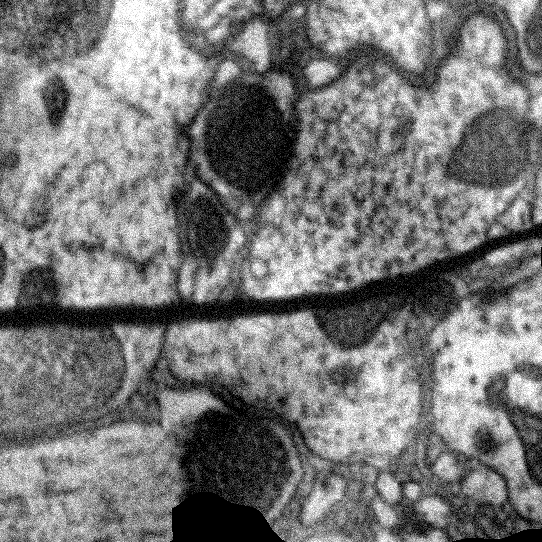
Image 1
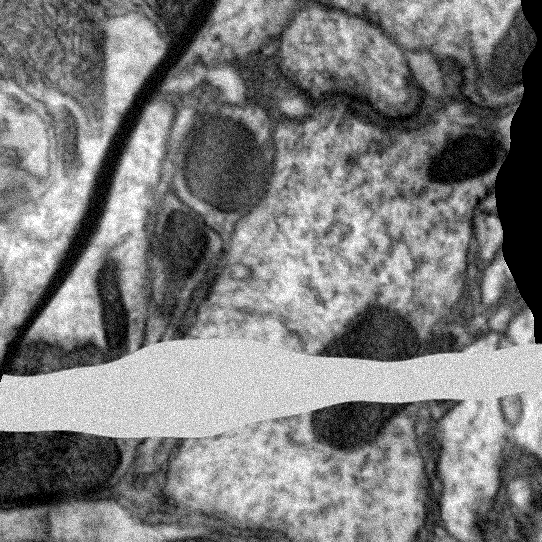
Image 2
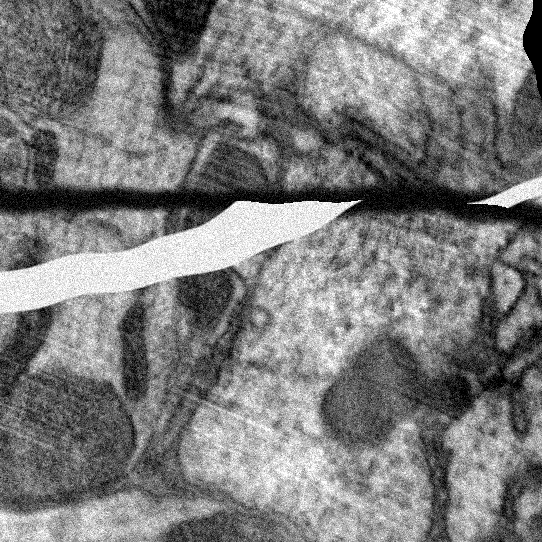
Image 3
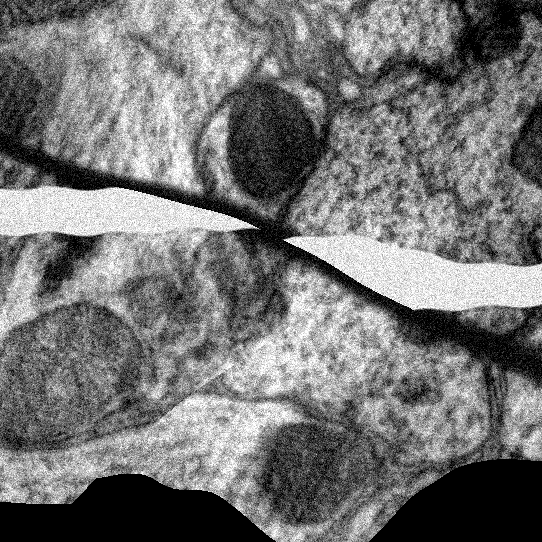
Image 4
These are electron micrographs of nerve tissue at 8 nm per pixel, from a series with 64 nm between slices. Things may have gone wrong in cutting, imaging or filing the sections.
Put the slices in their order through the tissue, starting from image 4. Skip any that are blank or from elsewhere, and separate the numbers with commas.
4, 1, 3, 2

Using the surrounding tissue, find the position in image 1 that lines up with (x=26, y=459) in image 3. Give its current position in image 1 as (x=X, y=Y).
(x=18, y=392)

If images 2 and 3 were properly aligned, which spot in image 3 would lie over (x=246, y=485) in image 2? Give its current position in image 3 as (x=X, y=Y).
(x=253, y=469)

